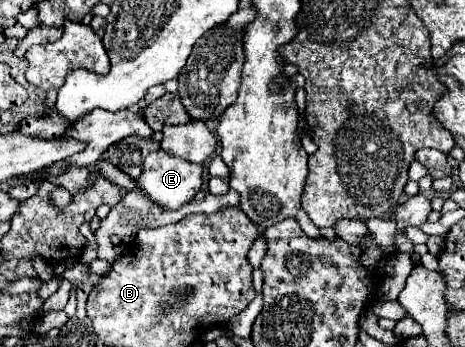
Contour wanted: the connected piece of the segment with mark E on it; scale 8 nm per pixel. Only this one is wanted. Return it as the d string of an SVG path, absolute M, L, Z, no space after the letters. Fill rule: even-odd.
M160 148L160 150L146 156L142 176L136 182L138 182L140 190L144 190L162 208L174 210L174 208L180 208L182 204L190 202L198 194L198 190L202 186L202 166L186 162L182 158L176 158L176 156L172 156Z

